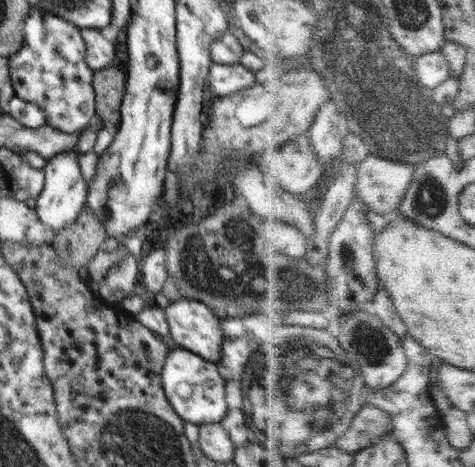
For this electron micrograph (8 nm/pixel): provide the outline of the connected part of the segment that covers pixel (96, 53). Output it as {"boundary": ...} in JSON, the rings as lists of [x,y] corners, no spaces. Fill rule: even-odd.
{"boundary":[[[81,29],[81,35],[86,45],[86,62],[88,66],[95,70],[109,67],[116,56],[114,43],[104,38],[100,29]]]}

